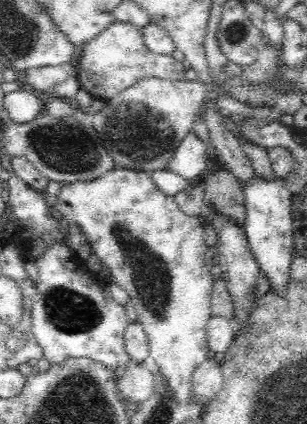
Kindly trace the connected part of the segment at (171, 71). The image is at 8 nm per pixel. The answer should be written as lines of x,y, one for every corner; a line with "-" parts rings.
112,23
106,31
102,31
96,39
82,47
82,55
78,61
78,81
80,89
92,93
96,99
108,101
136,85
136,81
144,81
146,77
158,77
168,81
184,81
186,71
182,67
182,59
160,57
148,51
144,45
144,31
130,23

